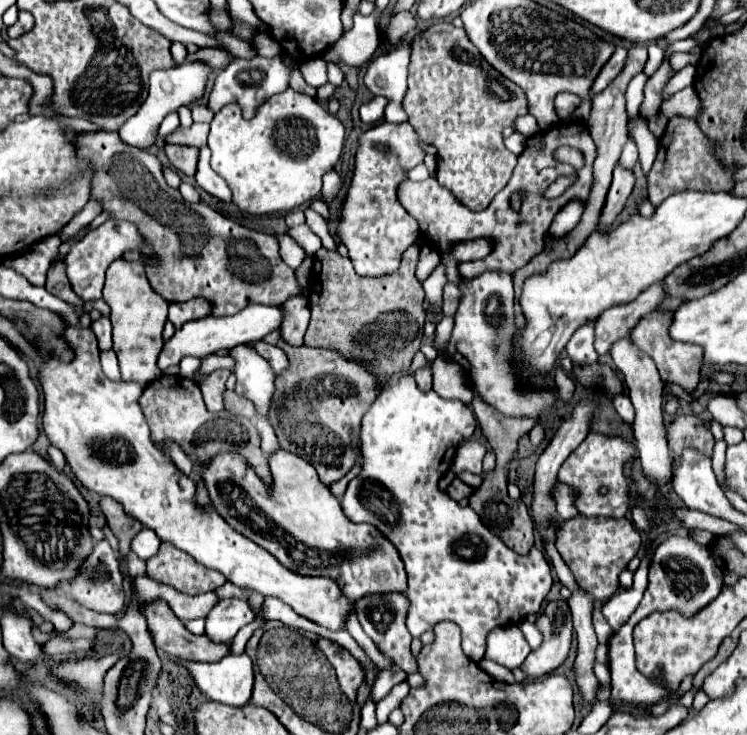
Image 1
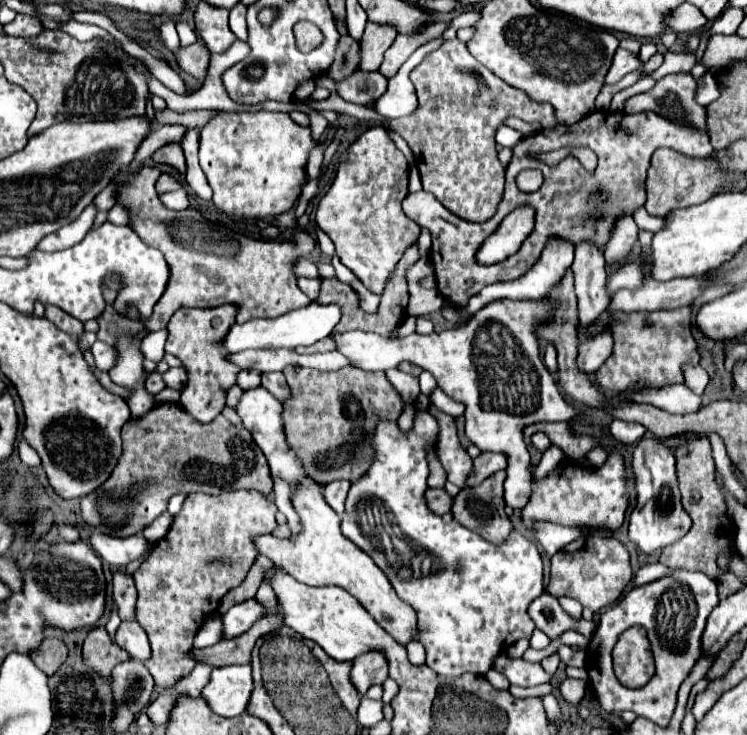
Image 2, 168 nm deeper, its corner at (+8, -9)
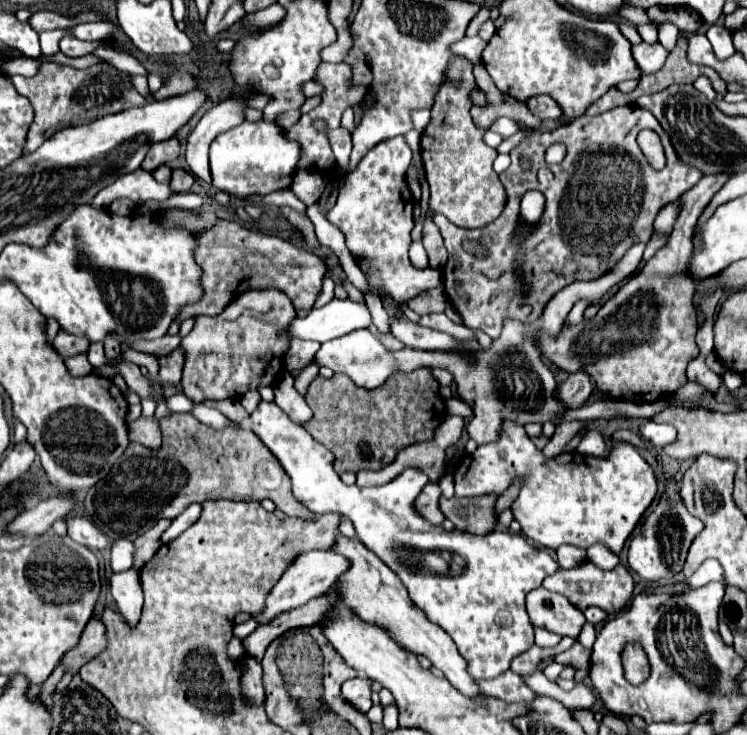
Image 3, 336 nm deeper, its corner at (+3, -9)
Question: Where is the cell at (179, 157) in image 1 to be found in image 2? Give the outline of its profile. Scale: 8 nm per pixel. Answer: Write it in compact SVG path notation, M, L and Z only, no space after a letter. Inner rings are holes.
M176 143L166 145L166 147L160 147L160 149L152 155L152 161L154 161L154 163L170 165L170 167L174 167L180 175L186 173L186 159L184 159L182 147L176 145Z

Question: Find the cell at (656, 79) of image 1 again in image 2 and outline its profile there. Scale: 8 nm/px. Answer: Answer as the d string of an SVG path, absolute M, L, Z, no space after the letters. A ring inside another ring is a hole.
M672 73L656 81L656 85L640 95L630 97L624 103L624 113L636 115L644 111L656 111L674 121L684 121L706 131L704 107L694 101L694 77L690 73Z

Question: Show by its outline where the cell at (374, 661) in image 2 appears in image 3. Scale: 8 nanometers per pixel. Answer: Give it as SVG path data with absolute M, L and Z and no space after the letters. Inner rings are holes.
M349 679L341 687L341 697L345 703L353 705L359 713L367 713L371 709L371 679Z

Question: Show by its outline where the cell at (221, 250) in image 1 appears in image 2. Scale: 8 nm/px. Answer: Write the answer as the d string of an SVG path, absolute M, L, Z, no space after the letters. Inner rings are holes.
M144 165L134 173L130 167L122 167L112 179L124 185L120 187L120 193L116 193L116 203L130 213L128 225L150 247L160 249L170 267L170 281L162 299L156 303L152 317L142 321L148 331L164 329L180 307L236 305L236 323L240 323L252 317L280 317L292 309L310 305L308 295L300 291L292 273L292 261L310 253L314 247L314 239L306 231L294 237L294 245L286 241L260 241L244 235L226 235L224 227L208 223L192 207L186 211L164 207L154 189L158 177L160 171L156 167Z

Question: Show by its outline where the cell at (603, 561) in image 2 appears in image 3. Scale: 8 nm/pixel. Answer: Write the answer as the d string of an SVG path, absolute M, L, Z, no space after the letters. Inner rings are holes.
M585 561L585 563L577 565L575 569L559 569L559 573L555 573L543 581L543 587L549 591L565 595L581 611L587 609L589 605L597 605L597 607L605 609L609 615L615 615L631 599L635 583L633 583L631 573L623 565L617 565L613 571L603 571L603 569L595 567L593 563Z

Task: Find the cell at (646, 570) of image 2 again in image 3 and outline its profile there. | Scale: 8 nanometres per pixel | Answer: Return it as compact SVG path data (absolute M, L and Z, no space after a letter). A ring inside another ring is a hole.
M713 559L705 561L705 563L697 569L697 573L686 579L685 582L693 588L699 588L707 585L707 583L711 583L711 581L717 581L717 583L723 583L723 585L725 585L723 567L719 565L719 561L713 561Z

